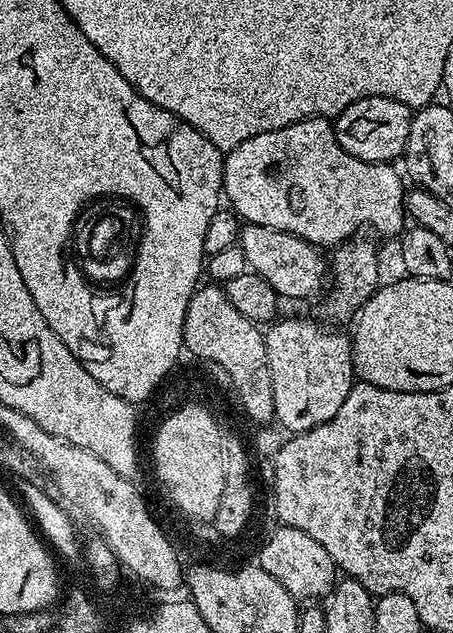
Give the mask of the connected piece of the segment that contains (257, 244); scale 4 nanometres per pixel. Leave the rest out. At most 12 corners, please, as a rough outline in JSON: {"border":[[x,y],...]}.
{"border":[[244,223],[248,269],[280,297],[324,287],[328,261],[308,240]]}

